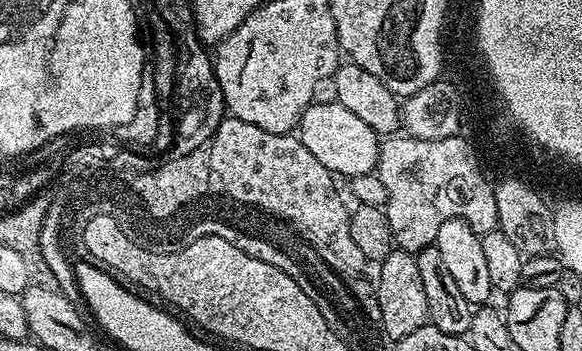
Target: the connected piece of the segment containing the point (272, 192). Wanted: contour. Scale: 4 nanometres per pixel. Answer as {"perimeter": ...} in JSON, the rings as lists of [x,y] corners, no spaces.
{"perimeter":[[[226,116],[213,135],[217,138],[217,142],[210,139],[213,143],[213,166],[217,166],[217,174],[225,178],[225,186],[229,186],[229,190],[233,190],[237,198],[249,198],[249,202],[261,202],[261,206],[269,206],[269,210],[277,210],[277,214],[288,215],[296,222],[294,229],[319,254],[321,260],[345,282],[346,288],[355,297],[376,295],[381,272],[378,263],[372,262],[351,236],[351,210],[350,207],[345,207],[345,202],[337,191],[338,179],[330,170],[323,168],[323,164],[319,164],[319,160],[315,160],[311,152],[307,152],[296,133],[266,132],[263,128],[255,128],[255,124],[247,124],[247,120]]]}

